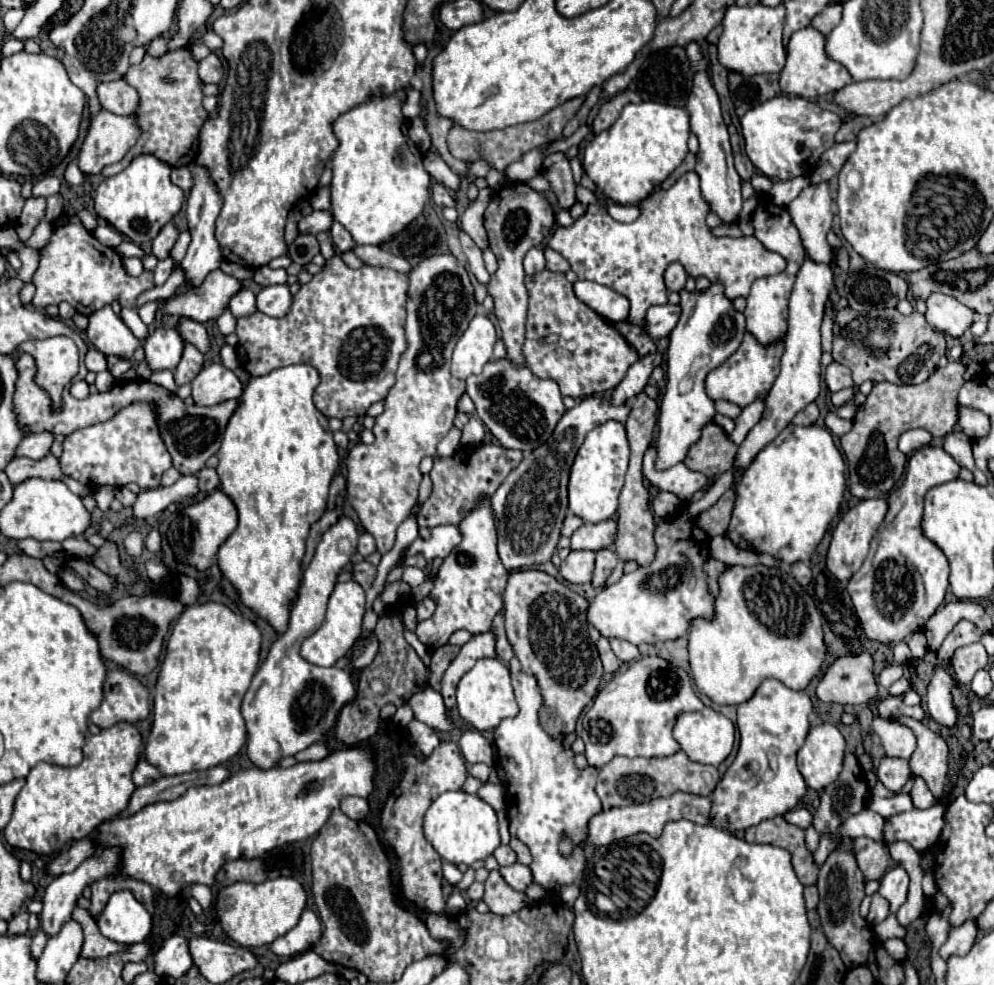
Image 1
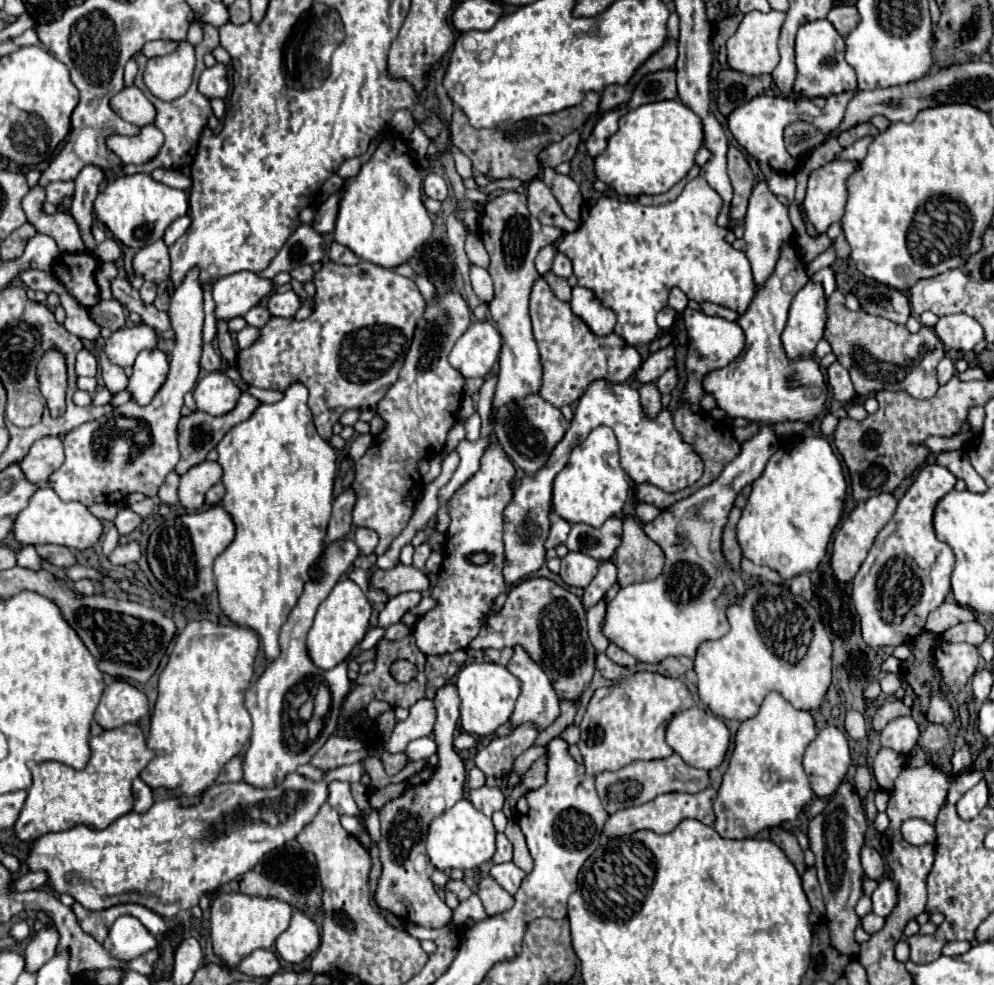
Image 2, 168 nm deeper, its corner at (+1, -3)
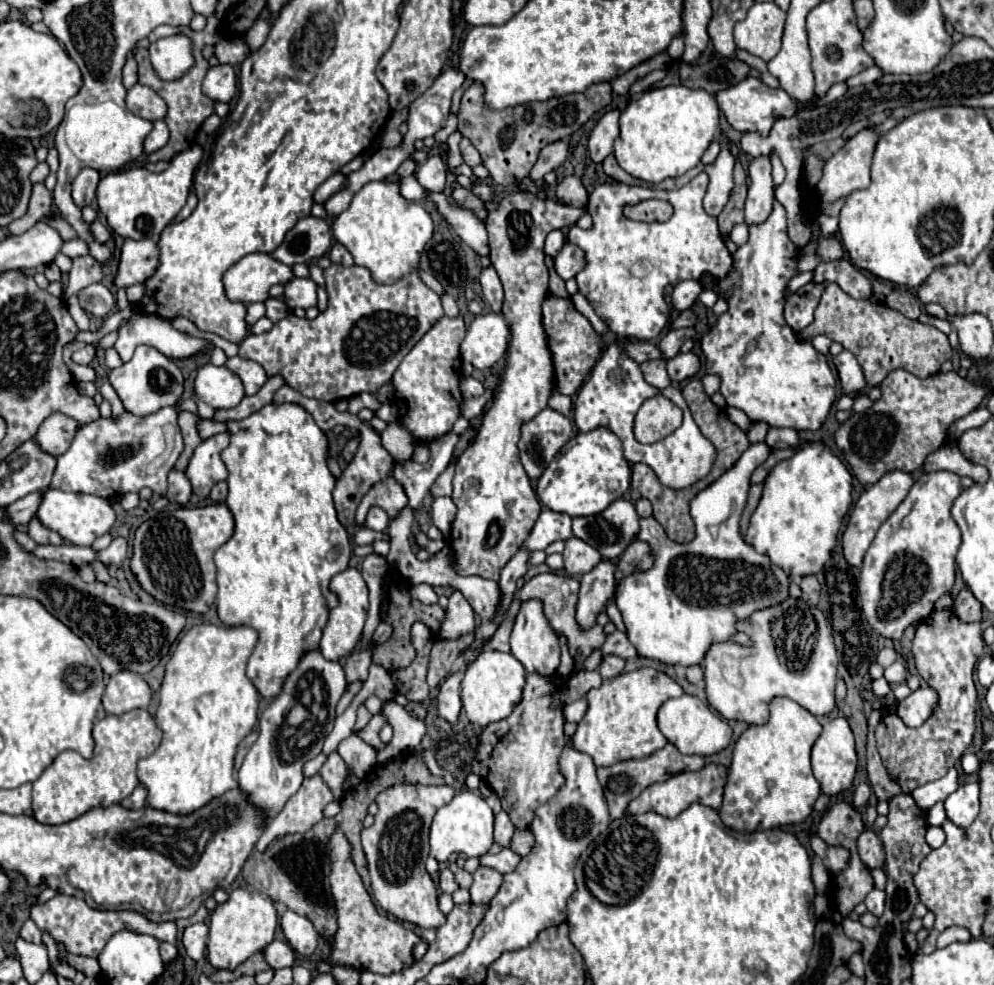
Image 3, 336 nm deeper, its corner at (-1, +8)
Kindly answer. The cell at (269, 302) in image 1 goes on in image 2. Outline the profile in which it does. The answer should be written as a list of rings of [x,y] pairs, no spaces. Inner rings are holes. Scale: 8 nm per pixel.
[[[292,290],[284,294],[272,294],[268,298],[268,310],[272,316],[282,316],[282,318],[292,318],[300,308],[300,296],[296,296]]]

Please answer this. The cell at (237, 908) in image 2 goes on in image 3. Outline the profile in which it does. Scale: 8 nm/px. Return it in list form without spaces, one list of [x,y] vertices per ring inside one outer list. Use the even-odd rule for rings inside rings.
[[[236,887],[230,891],[226,903],[220,903],[210,915],[208,933],[208,961],[216,969],[236,969],[250,955],[262,951],[272,939],[278,925],[278,913],[274,903],[260,895],[250,893],[248,887]]]

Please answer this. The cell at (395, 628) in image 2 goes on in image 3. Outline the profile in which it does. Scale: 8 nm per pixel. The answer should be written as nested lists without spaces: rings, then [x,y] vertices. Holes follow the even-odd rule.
[[[382,621],[382,623],[376,627],[376,631],[374,631],[374,641],[376,641],[376,643],[386,643],[390,637],[392,637],[392,625],[388,625],[388,623]]]

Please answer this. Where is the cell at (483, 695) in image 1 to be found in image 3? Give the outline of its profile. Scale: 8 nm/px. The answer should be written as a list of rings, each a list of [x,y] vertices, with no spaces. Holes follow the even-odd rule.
[[[484,651],[476,657],[474,663],[468,665],[466,675],[462,679],[462,709],[466,711],[468,719],[474,725],[486,727],[488,723],[500,721],[512,713],[512,709],[518,705],[522,699],[522,689],[524,689],[524,679],[526,671],[524,665],[512,655],[512,653],[502,653],[502,651]]]

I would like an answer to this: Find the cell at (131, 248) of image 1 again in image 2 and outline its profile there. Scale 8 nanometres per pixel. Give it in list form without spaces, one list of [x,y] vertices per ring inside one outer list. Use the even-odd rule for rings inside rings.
[[[106,238],[102,244],[98,244],[96,252],[102,262],[114,262],[120,256],[120,246],[112,238]]]

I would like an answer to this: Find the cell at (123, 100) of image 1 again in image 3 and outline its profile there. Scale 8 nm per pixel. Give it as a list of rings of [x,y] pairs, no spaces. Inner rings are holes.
[[[136,83],[134,87],[128,89],[126,107],[132,113],[138,113],[138,117],[148,119],[148,121],[164,119],[164,115],[166,115],[166,103],[162,101],[162,97],[154,89],[140,85],[140,83]]]

